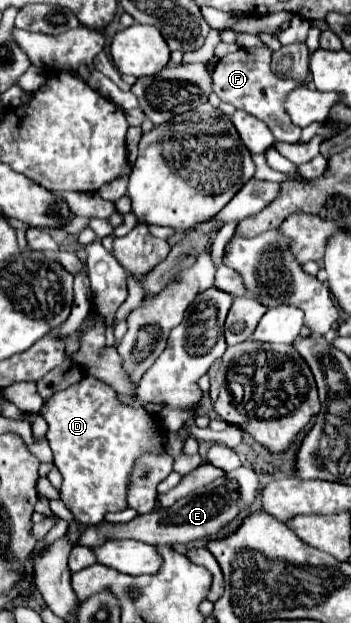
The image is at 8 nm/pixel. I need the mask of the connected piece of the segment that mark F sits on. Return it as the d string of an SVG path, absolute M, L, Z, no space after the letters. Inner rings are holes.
M244 48L234 54L226 54L216 64L216 70L212 74L212 80L214 80L212 86L222 102L228 102L238 110L244 110L256 116L258 120L266 122L266 126L270 128L270 132L278 142L294 144L300 140L302 128L292 124L290 116L284 110L284 98L288 90L294 90L300 84L290 80L280 80L278 76L274 76L270 70L270 56L272 56L270 48Z

